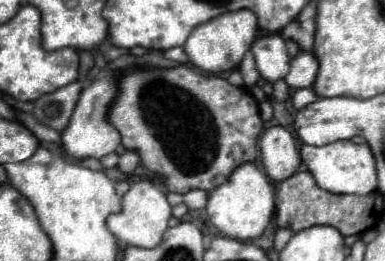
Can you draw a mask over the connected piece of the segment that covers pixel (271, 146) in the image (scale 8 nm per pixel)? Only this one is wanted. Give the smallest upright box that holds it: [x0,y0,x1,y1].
[259,126,301,184]

